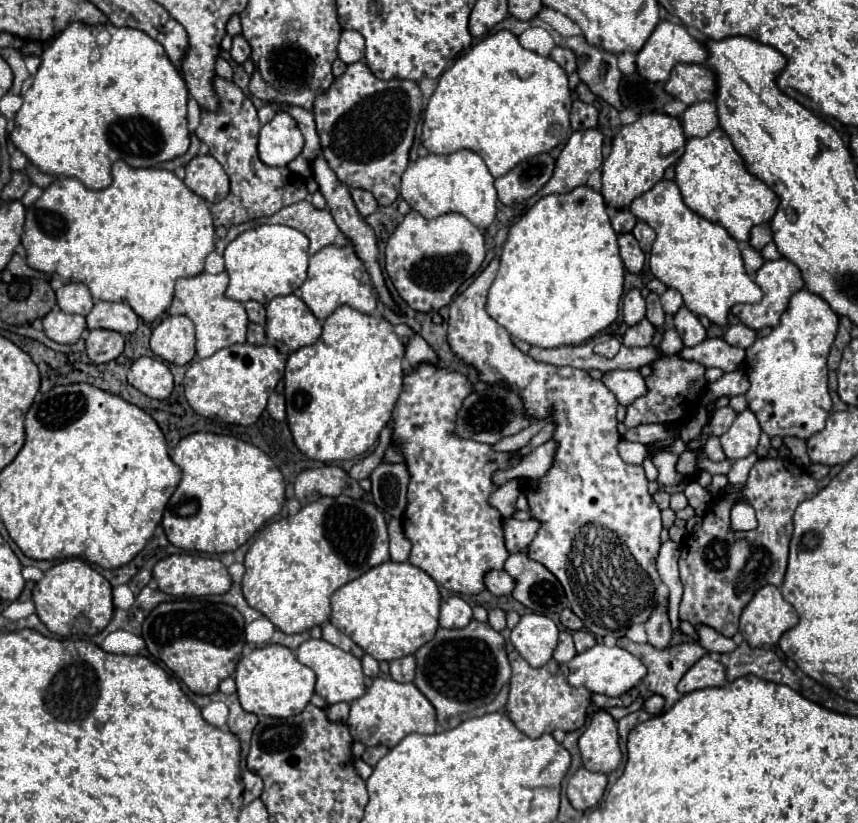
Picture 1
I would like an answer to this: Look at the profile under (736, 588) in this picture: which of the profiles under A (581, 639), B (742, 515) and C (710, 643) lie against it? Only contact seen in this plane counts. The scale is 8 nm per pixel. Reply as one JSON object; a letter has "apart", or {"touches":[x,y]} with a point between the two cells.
{"A":"apart","B":{"touches":[754,514]},"C":{"touches":[714,629]}}

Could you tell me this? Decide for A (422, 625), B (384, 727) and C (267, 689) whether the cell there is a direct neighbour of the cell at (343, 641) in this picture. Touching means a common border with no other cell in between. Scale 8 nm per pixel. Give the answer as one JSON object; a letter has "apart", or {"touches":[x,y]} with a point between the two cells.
{"A":{"touches":[347,635]},"B":"apart","C":"apart"}

